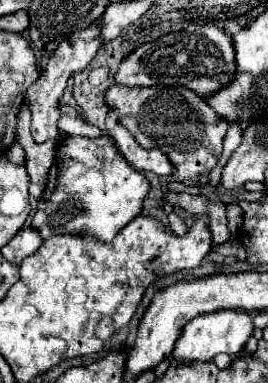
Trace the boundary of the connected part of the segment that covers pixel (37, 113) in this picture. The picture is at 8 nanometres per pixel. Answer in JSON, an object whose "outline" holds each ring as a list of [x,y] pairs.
{"outline":[[[93,22],[89,28],[85,28],[85,30],[77,30],[77,32],[73,32],[71,36],[67,36],[67,38],[59,44],[59,48],[53,52],[53,56],[51,56],[49,62],[47,62],[47,66],[45,66],[43,72],[39,74],[39,78],[29,86],[27,96],[25,96],[25,102],[29,104],[31,114],[33,114],[31,134],[33,134],[33,140],[35,140],[37,144],[57,136],[59,98],[63,96],[63,90],[65,90],[67,78],[69,78],[71,74],[75,74],[77,70],[87,68],[89,62],[93,60],[93,56],[97,54],[99,48],[101,48],[101,36],[99,36],[97,22]]]}

